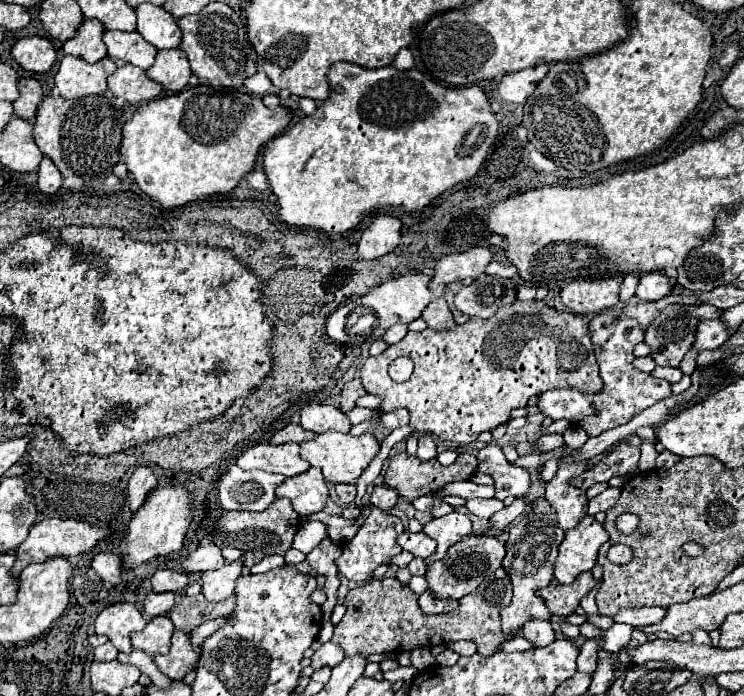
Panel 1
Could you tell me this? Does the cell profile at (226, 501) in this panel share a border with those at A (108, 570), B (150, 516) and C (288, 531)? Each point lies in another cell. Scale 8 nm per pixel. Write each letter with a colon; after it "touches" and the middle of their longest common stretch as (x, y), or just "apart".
A: apart
B: apart
C: touches (252, 510)

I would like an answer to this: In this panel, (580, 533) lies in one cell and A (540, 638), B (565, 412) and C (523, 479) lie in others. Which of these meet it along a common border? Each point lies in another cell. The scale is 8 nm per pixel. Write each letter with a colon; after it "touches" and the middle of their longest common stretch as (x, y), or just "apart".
A: apart
B: apart
C: apart

